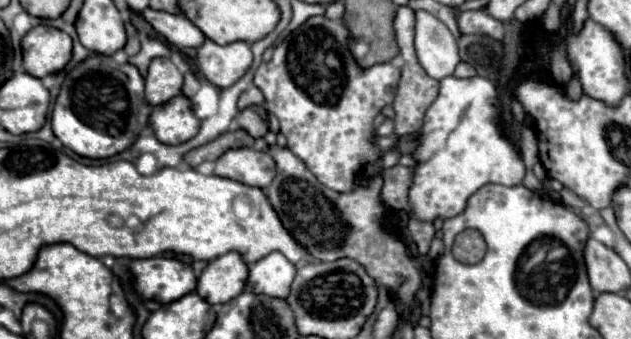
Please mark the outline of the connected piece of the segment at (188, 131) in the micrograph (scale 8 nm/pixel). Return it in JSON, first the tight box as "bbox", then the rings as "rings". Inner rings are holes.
{"bbox":[151,96,201,144],"rings":[[[175,96],[167,104],[155,106],[151,126],[155,136],[165,144],[181,144],[199,132],[201,120],[193,114],[191,102],[185,96]]]}

